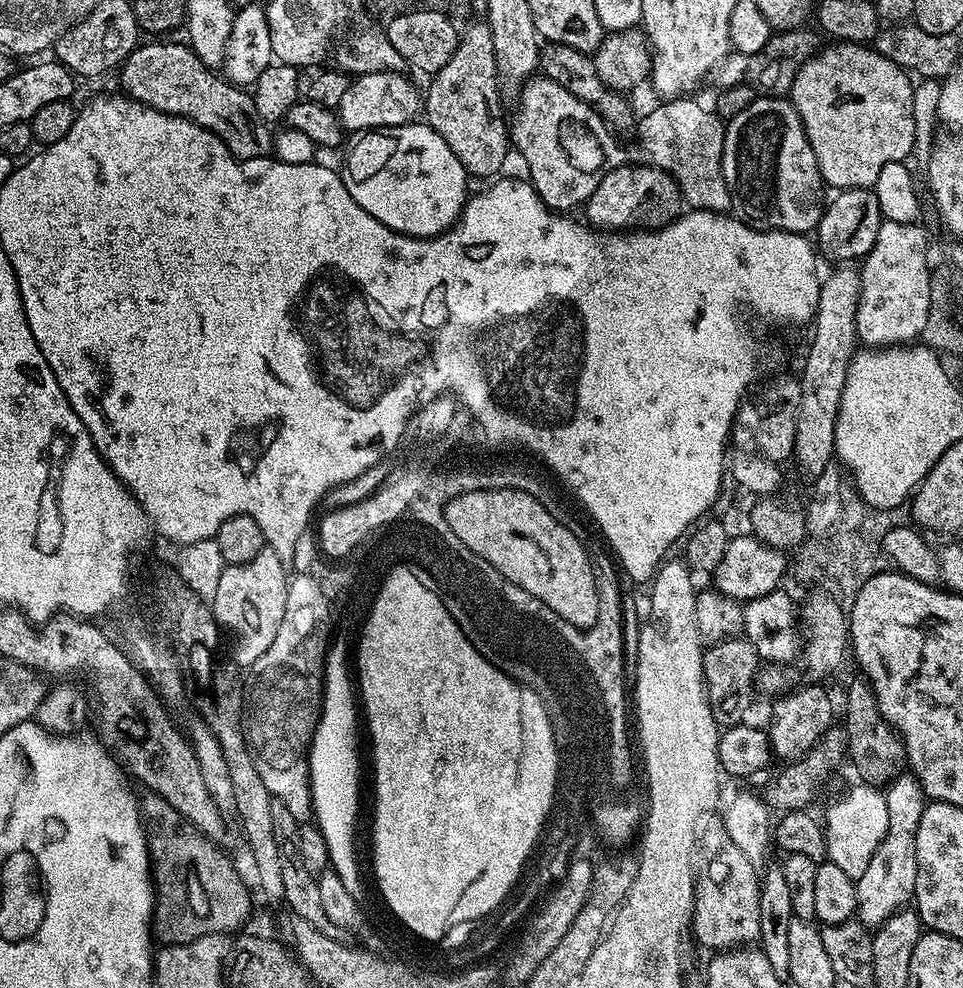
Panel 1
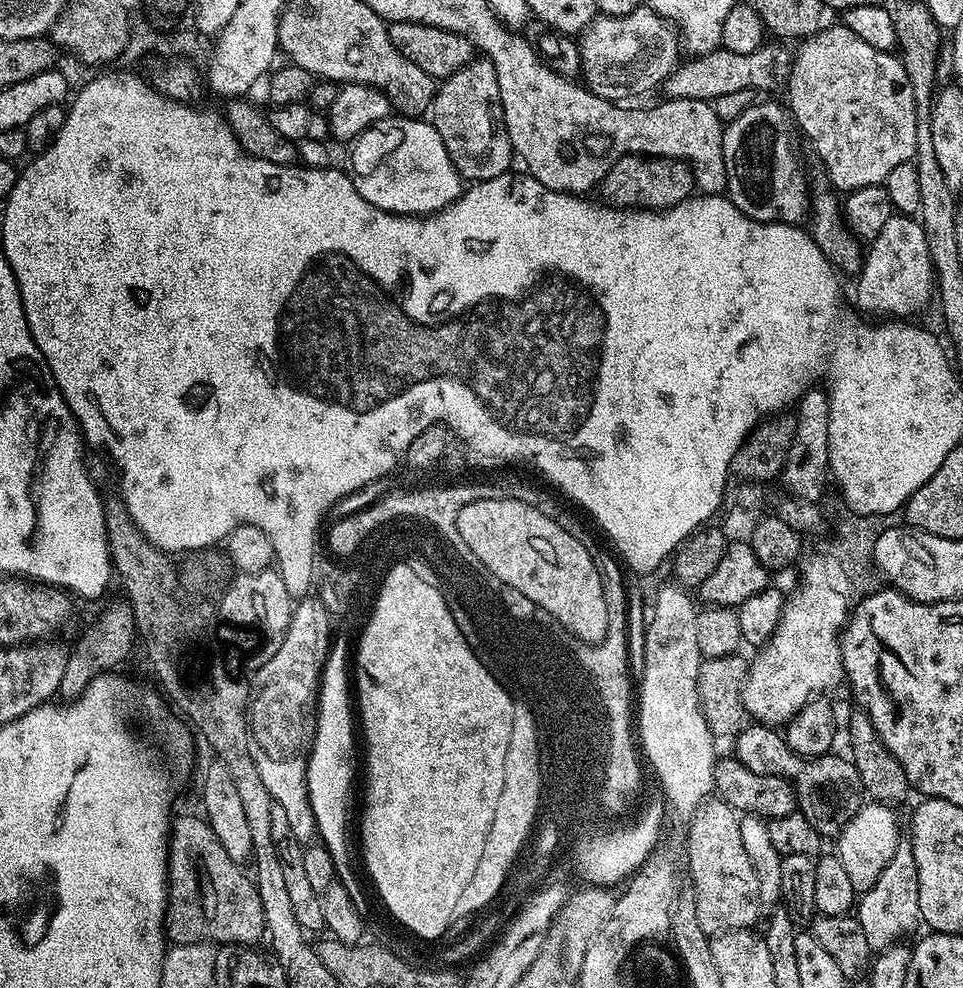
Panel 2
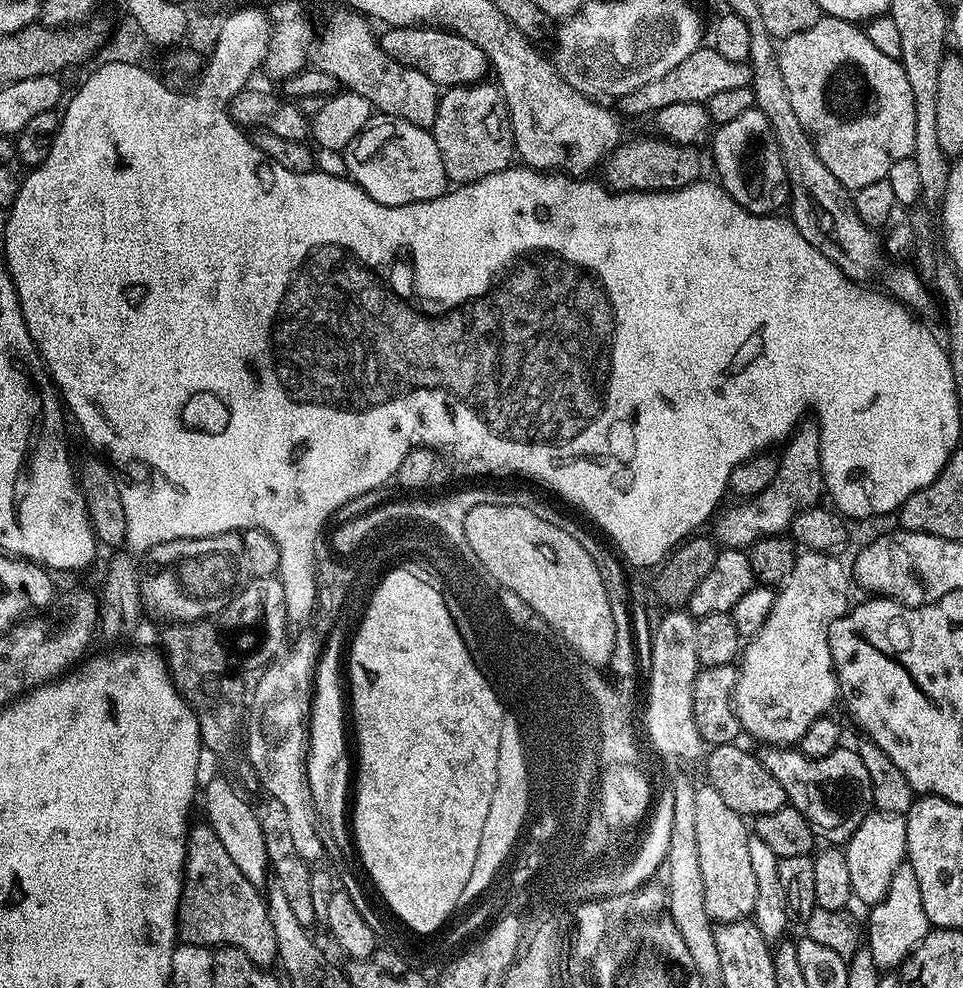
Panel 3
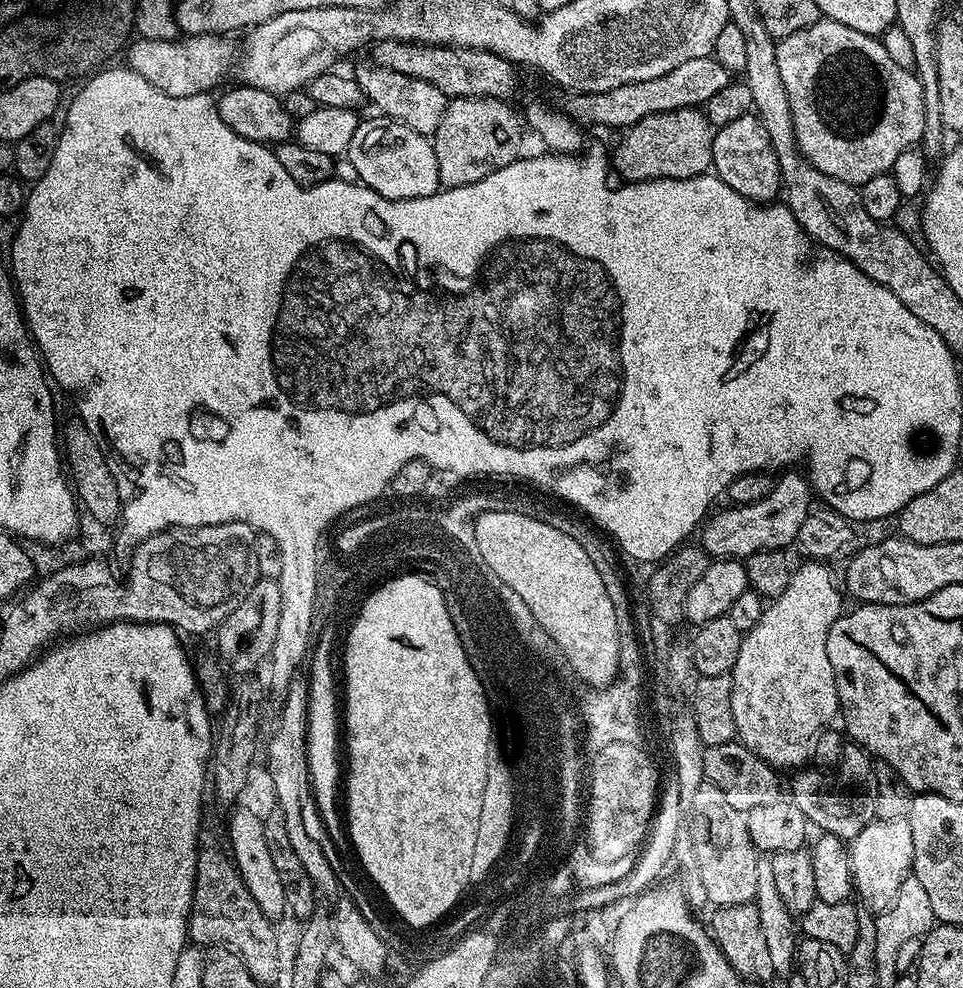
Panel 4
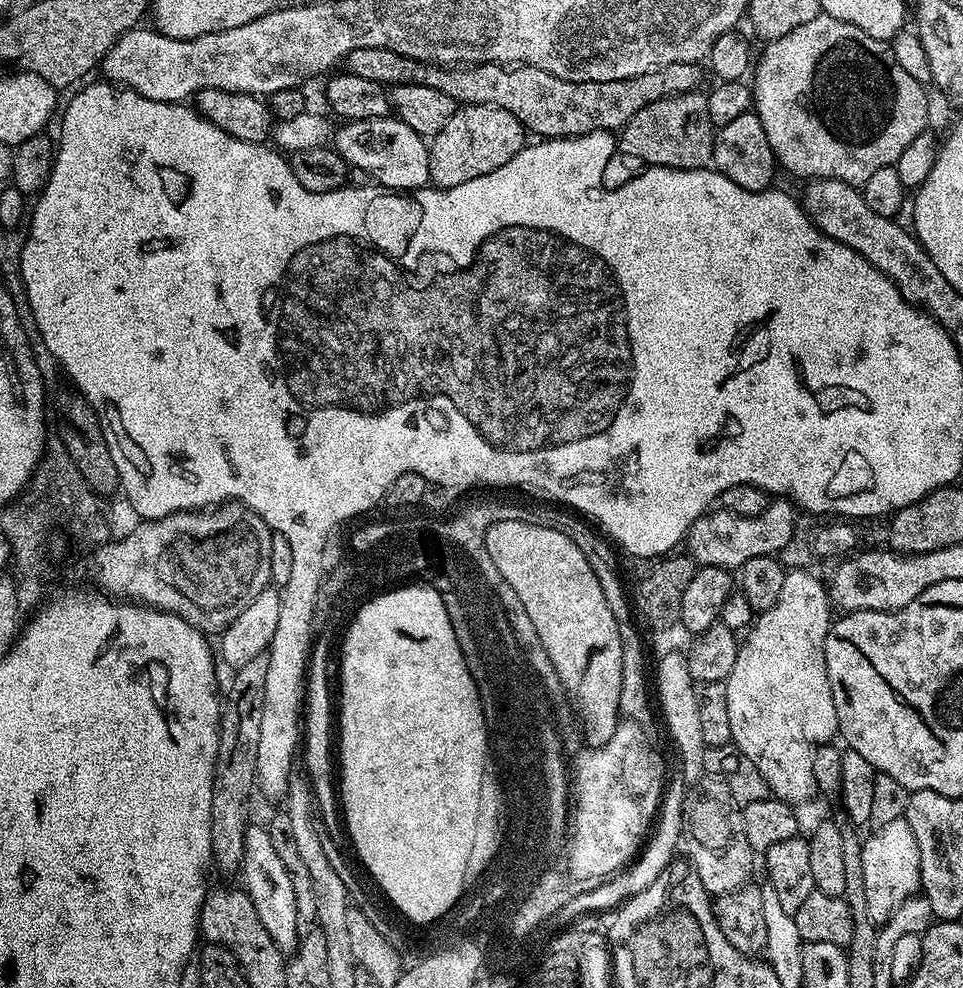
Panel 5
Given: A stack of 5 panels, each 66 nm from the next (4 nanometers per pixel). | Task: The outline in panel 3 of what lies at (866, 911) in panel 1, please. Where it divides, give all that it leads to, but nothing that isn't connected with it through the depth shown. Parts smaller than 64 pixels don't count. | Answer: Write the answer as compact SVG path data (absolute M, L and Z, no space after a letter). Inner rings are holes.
M906 862L890 878L890 890L876 904L867 909L866 947L874 954L876 967L896 970L911 956L912 951L926 939L930 925L922 906L922 890L918 890L918 878Z

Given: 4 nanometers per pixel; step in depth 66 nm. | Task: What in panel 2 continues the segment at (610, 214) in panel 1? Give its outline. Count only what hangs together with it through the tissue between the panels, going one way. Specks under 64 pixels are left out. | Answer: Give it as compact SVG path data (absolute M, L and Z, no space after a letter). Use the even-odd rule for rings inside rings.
M623 156L598 185L603 199L616 208L663 210L689 199L694 192L692 170L682 160L662 160L647 156Z

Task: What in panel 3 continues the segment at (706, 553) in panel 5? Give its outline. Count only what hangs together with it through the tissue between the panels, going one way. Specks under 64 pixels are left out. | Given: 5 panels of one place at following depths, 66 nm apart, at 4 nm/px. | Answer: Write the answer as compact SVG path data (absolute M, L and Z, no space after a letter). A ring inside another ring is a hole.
M808 418L797 424L788 446L784 453L779 453L778 474L774 474L774 482L765 492L751 497L747 502L737 503L740 505L729 512L721 511L715 517L714 539L717 545L725 548L751 549L752 545L762 538L787 533L792 527L792 520L801 509L814 508L821 503L820 495L823 497L826 489L820 457L819 423Z

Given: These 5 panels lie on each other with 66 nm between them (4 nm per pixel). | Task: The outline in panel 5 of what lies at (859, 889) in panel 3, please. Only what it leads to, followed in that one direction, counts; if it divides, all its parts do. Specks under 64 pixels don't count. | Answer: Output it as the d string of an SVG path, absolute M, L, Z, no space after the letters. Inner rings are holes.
M908 821L886 822L886 826L875 829L873 836L863 841L862 869L865 882L866 903L870 918L877 926L889 920L898 906L921 891L920 859L918 842L914 842L914 830L910 830Z

